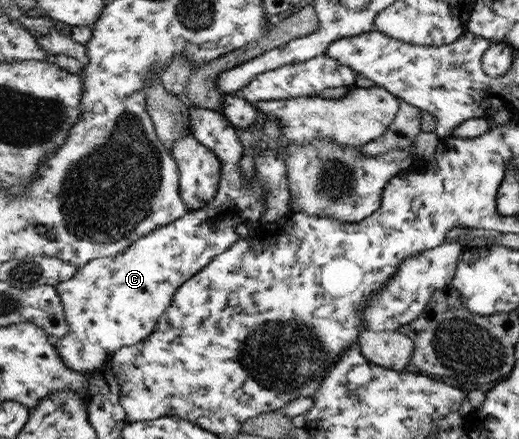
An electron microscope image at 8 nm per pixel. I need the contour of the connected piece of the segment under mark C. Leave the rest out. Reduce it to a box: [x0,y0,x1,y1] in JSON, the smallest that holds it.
[56,105,267,373]

